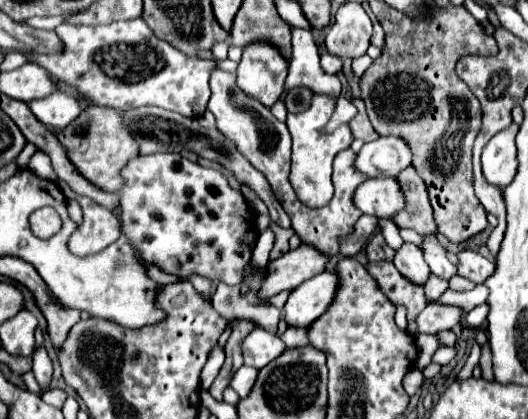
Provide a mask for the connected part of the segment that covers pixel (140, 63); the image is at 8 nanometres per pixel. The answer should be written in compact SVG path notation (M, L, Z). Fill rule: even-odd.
M142 18L128 20L126 26L58 26L58 36L64 42L64 50L58 54L26 54L28 62L44 66L58 80L70 84L80 98L94 102L98 106L108 106L116 110L130 110L136 106L160 106L164 110L172 110L184 114L188 118L198 118L204 114L206 104L210 100L210 70L214 68L212 60L200 60L196 56L186 56L168 42L156 38L148 24Z

